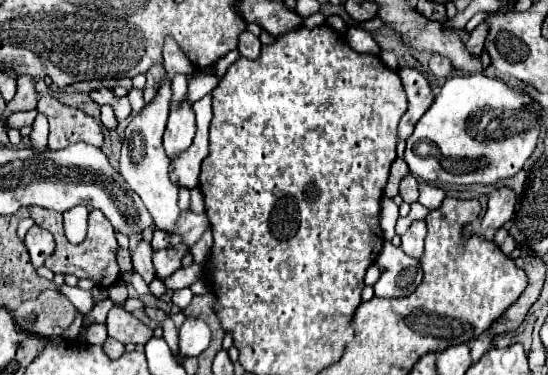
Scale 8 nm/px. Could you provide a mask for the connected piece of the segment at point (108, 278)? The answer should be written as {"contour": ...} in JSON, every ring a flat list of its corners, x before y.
{"contour":[[32,207,30,209,30,217,36,221,36,225,48,229,54,235,54,239,56,239,56,249,44,263,52,273,62,273,62,275,72,273,78,279,92,279,94,285,102,287,102,289,112,287,120,279,120,269,118,269,118,263,116,263,116,247,118,247,118,243,116,243,116,237,114,237,114,227,104,217,104,213,100,213,96,209,90,211,88,237,86,237,86,241,82,245,72,245,66,239,64,229,62,229,62,213,40,209,40,207]]}

